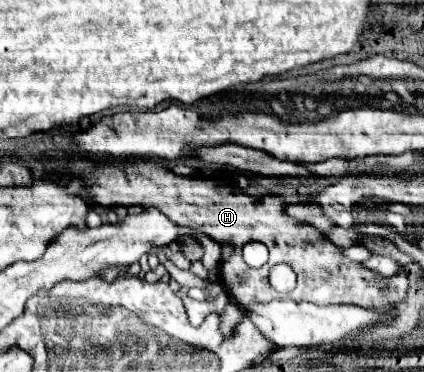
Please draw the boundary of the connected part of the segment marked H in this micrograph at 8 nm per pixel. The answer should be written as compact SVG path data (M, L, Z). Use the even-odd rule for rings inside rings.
M135 161L135 163L107 163L107 167L95 167L91 171L91 163L79 163L79 175L83 175L83 183L91 187L91 199L105 207L143 207L143 209L159 209L165 217L169 217L175 225L187 227L195 233L203 233L217 241L221 247L231 247L231 255L221 261L219 265L219 281L225 289L225 293L239 305L247 307L253 303L269 303L271 299L279 297L273 287L269 285L269 269L277 263L287 263L297 273L297 289L289 295L293 301L311 301L315 305L331 305L331 303L355 303L361 307L383 307L389 303L401 303L407 297L407 273L397 273L393 277L385 277L377 271L367 269L363 263L351 261L343 255L343 247L331 243L317 227L309 223L299 223L293 217L287 215L285 203L281 195L269 195L255 201L255 197L247 195L242 189L229 185L219 178L213 177L182 177L176 175L163 163L147 163L147 161ZM247 241L261 241L269 247L269 261L261 269L251 269L245 265L241 257L241 245Z

